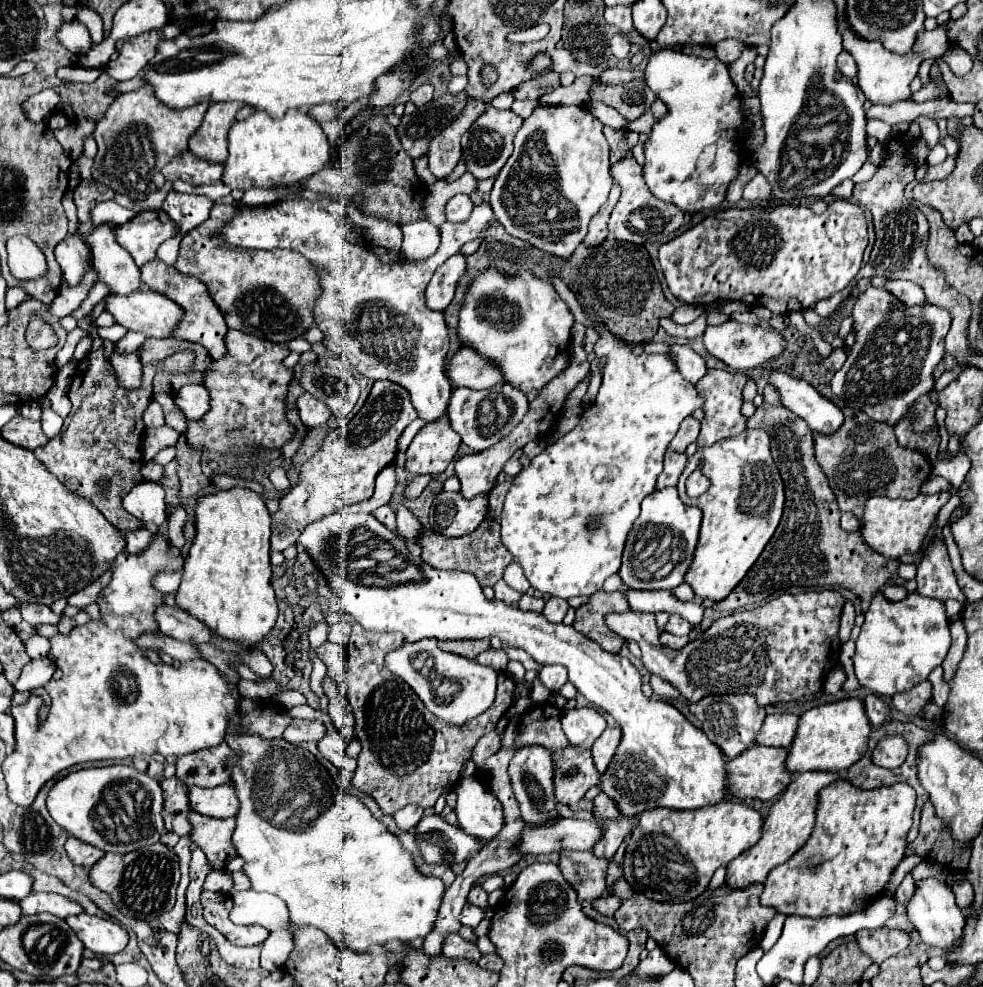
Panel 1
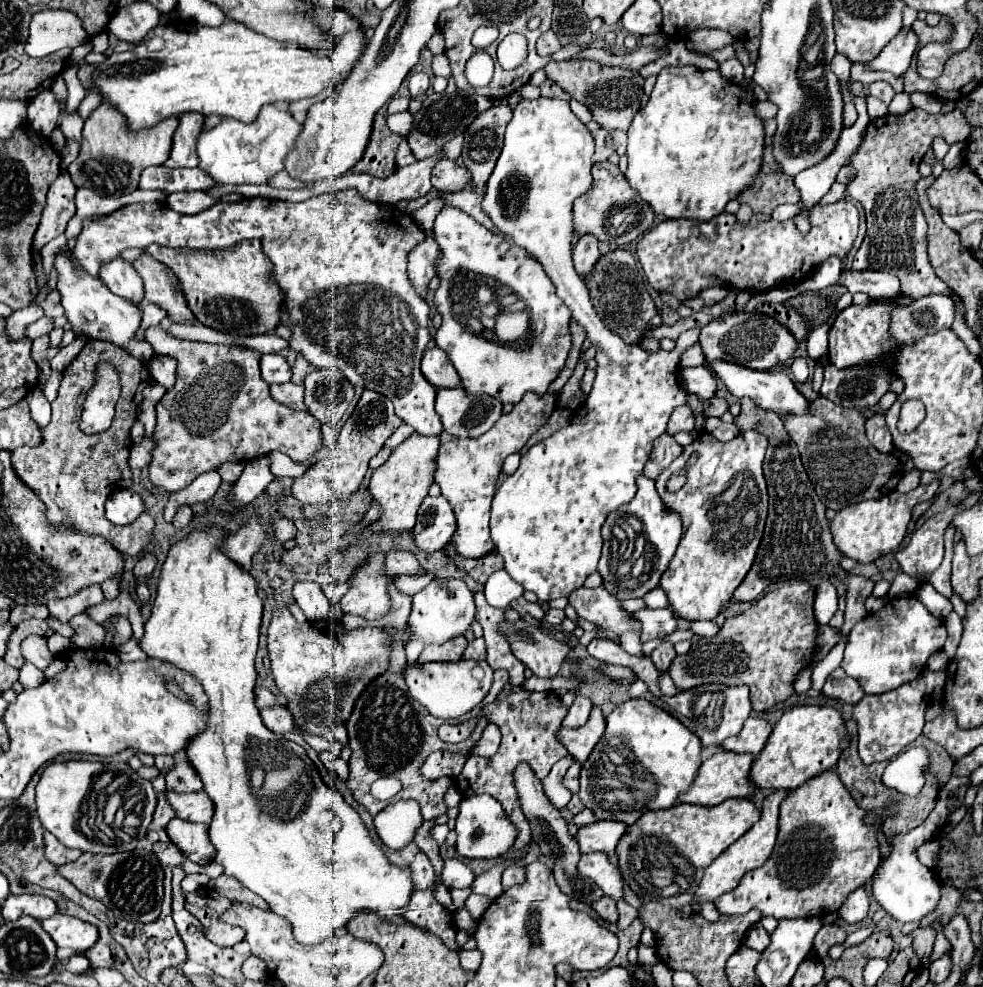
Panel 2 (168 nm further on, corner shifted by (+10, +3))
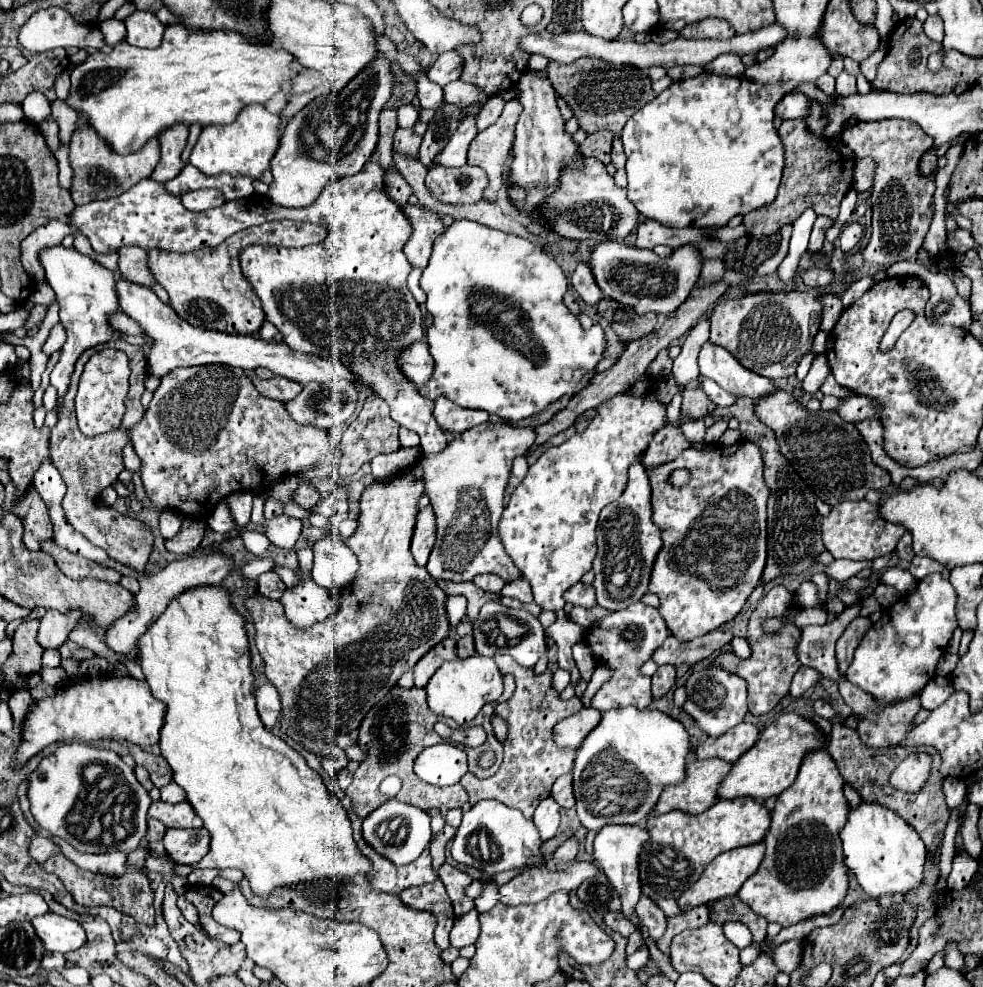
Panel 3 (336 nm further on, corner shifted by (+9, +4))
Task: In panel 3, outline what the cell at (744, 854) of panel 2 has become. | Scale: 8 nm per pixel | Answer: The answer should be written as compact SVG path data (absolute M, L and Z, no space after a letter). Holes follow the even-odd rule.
M755 843L755 845L751 845L751 847L737 847L737 849L731 849L731 851L723 853L723 855L719 855L719 857L715 857L715 861L711 861L709 867L703 871L701 879L699 879L697 883L693 883L693 885L677 899L679 907L681 907L683 911L689 911L689 909L693 909L693 907L697 907L697 905L705 905L705 903L709 903L709 901L717 901L717 899L735 895L735 891L739 891L739 887L743 885L743 881L745 881L747 877L751 877L751 875L759 869L759 865L761 865L761 861L763 861L763 855L765 855L765 843Z

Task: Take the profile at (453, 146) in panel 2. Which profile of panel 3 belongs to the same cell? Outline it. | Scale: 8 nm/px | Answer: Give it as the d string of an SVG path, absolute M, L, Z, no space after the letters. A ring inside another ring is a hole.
M492 96L482 107L476 118L478 132L485 130L498 119L505 105L504 100L498 96Z

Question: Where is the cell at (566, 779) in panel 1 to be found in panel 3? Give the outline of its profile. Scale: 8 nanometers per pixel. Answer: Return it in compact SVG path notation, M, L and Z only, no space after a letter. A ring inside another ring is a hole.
M571 773L561 775L561 777L555 781L551 795L555 797L555 801L557 801L563 809L571 809L571 807L575 805L575 795L573 795L573 791L571 791Z

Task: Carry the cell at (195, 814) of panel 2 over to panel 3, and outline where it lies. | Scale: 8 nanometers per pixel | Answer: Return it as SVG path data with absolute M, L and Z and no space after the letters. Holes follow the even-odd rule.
M161 799L153 801L149 807L149 817L159 819L167 827L201 827L203 825L199 815L195 815L195 809L187 801L175 803L175 805L163 803Z

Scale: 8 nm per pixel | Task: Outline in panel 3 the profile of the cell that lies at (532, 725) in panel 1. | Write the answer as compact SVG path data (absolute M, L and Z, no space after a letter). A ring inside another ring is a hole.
M493 655L501 673L511 673L515 677L515 693L511 699L497 703L495 717L507 721L507 739L503 741L503 763L493 777L479 779L473 773L465 773L459 781L469 797L468 802L475 805L481 799L495 799L507 807L517 807L527 819L533 819L533 813L543 797L551 793L551 785L563 773L569 773L575 763L573 749L559 749L553 739L551 731L557 721L575 715L583 709L579 697L563 701L559 693L551 687L551 673L545 671L543 675L535 675L533 669L525 669L509 655Z

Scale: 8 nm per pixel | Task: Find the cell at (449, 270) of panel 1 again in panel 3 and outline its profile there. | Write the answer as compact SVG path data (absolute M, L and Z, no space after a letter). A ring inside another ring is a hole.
M405 205L403 211L413 225L413 235L405 245L405 255L413 267L425 269L431 255L433 241L443 233L443 223L435 213L421 211L419 207Z

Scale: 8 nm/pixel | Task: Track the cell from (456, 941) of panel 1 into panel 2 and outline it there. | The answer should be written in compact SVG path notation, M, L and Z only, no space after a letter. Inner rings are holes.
M432 890L412 892L402 916L424 930L438 934L450 950L458 950L454 940L456 928L452 922L452 914L434 898Z

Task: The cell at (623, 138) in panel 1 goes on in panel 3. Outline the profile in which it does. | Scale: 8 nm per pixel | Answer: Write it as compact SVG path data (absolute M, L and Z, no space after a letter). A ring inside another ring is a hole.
M595 131L595 133L587 135L587 139L581 143L579 151L585 157L597 157L599 161L603 161L607 165L611 161L609 153L611 153L613 137L615 137L613 131Z

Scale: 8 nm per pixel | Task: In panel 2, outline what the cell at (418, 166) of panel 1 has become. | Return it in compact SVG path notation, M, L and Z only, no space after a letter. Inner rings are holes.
M402 140L400 146L398 146L398 152L396 152L396 166L408 166L412 162L416 162L416 158L414 158L408 142Z

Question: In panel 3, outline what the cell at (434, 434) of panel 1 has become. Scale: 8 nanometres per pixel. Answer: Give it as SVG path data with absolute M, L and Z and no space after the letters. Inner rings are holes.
M389 477L389 479L375 479L375 481L363 491L363 495L361 495L359 527L357 527L357 531L355 531L349 539L345 539L345 545L347 545L347 547L357 555L357 559L359 559L359 571L357 571L355 579L341 591L341 595L339 595L341 607L339 607L339 611L337 611L335 615L331 615L329 619L325 619L325 621L321 621L321 623L315 623L315 625L311 625L308 629L297 629L287 621L285 611L283 611L283 605L281 605L279 601L267 599L267 597L249 597L249 599L245 601L245 605L247 605L249 611L253 613L253 621L255 621L255 645L257 645L257 649L259 649L263 661L265 661L265 675L267 675L267 679L277 687L277 691L279 691L279 695L281 695L281 705L283 705L283 709L281 709L281 721L279 721L281 731L283 731L285 735L289 735L293 741L301 743L307 751L319 755L320 760L325 757L331 757L331 755L325 755L329 753L329 747L333 745L335 735L355 731L355 729L359 727L361 719L363 719L363 717L367 715L367 711L371 709L371 705L379 703L379 701L383 699L383 695L387 695L387 691L399 681L399 677L401 677L409 667L413 667L431 647L435 647L439 641L443 641L443 639L447 637L447 633L449 633L449 623L447 623L447 615L445 615L445 607L443 607L447 595L445 595L445 593L439 589L439 585L431 579L431 575L427 573L427 569L425 569L425 567L419 567L419 565L415 563L415 559L411 559L411 549L409 549L409 545L411 545L411 535L413 535L413 529L415 529L415 519L417 519L417 515L419 515L417 503L419 503L419 499L421 499L421 495L423 495L423 487L425 487L425 481L423 481L423 479L419 479L419 483L411 483L411 479L395 479L395 477Z

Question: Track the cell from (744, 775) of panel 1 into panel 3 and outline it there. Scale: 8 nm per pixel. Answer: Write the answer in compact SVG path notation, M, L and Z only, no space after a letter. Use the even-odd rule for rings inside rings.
M689 759L685 781L665 787L653 813L663 815L673 809L685 813L707 811L719 801L719 783L727 771L731 771L731 763L723 759Z

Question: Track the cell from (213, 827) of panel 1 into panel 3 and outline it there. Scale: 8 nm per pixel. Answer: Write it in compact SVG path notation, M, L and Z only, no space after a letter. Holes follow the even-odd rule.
M167 829L163 843L165 851L175 859L175 863L197 863L209 851L209 831L207 829Z

